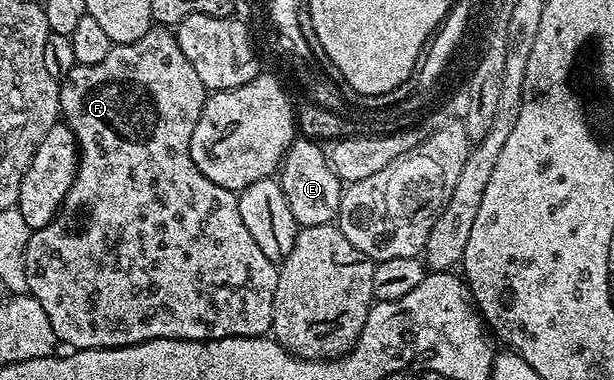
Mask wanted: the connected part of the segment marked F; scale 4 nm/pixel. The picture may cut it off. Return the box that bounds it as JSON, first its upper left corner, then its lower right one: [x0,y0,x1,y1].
[24,25,278,349]

